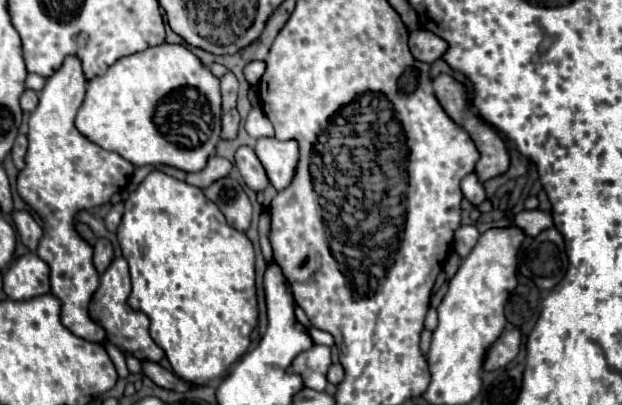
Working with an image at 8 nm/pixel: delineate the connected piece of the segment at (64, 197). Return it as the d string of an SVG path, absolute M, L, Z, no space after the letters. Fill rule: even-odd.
M67 56L63 66L39 92L39 106L29 118L27 166L19 172L17 190L45 222L37 256L51 268L51 294L63 302L61 322L75 336L103 344L107 334L89 314L89 302L99 286L99 274L93 266L93 248L75 232L73 216L79 210L107 204L115 192L127 186L135 166L117 152L103 150L95 142L87 140L75 128L75 114L85 100L85 90L87 78L83 74L81 60L77 56Z

